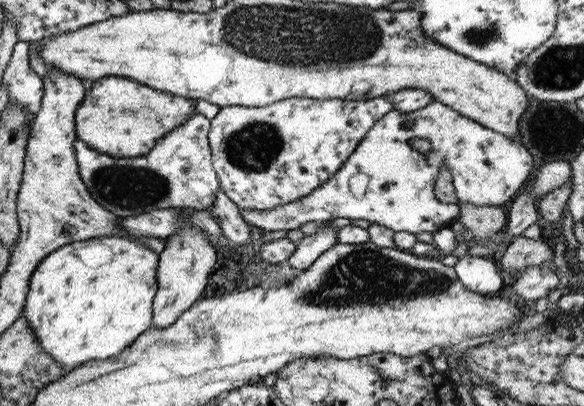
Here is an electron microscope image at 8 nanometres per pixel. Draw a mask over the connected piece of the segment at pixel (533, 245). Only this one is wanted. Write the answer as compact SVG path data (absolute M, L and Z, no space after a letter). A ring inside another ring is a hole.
M514 236L506 246L505 252L499 259L501 269L507 276L514 278L521 268L535 264L544 265L552 259L553 250L539 239L529 239L524 236Z

